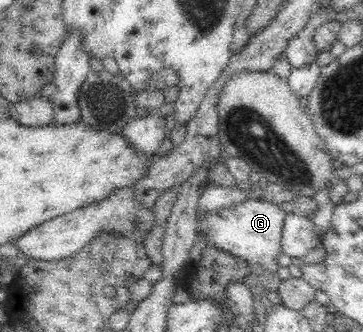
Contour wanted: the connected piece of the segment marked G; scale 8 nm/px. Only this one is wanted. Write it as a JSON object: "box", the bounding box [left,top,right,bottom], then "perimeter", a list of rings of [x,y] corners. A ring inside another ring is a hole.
{"box":[198,199,286,271],"perimeter":[[[251,199],[241,204],[227,207],[216,211],[214,213],[206,213],[203,217],[198,215],[198,233],[202,232],[205,234],[206,248],[211,246],[217,248],[220,252],[225,252],[230,256],[235,256],[241,260],[245,260],[249,263],[260,264],[267,270],[277,271],[279,266],[277,265],[277,257],[282,254],[282,229],[283,222],[286,213],[283,211],[281,205],[270,203],[269,201],[261,201],[261,199]]]}

